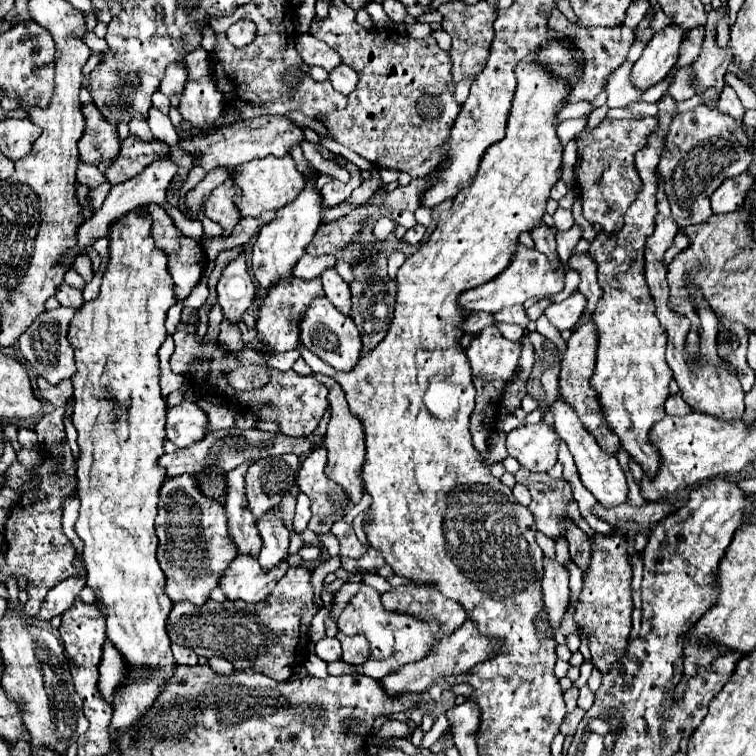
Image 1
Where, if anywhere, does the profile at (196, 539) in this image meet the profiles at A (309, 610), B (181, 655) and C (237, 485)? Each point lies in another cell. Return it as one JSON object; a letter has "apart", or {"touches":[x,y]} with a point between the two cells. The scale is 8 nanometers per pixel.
{"A":{"touches":[192,602]},"B":"apart","C":{"touches":[227,529]}}

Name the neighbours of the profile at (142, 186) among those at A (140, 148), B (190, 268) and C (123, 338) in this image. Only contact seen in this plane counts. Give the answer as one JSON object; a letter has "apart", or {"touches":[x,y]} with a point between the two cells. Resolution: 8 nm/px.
{"A":{"touches":[141,171]},"B":{"touches":[154,203]},"C":{"touches":[120,216]}}

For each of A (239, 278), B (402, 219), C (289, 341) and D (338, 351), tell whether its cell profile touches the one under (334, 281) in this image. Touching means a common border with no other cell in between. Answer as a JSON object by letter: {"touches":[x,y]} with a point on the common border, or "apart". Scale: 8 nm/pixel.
{"A":"apart","B":"apart","C":{"touches":[322,286]},"D":{"touches":[336,306]}}

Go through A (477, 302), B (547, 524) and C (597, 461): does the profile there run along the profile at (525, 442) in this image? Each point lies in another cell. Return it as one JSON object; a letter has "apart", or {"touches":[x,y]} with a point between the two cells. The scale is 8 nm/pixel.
{"A":"apart","B":{"touches":[532,470]},"C":{"touches":[558,434]}}

